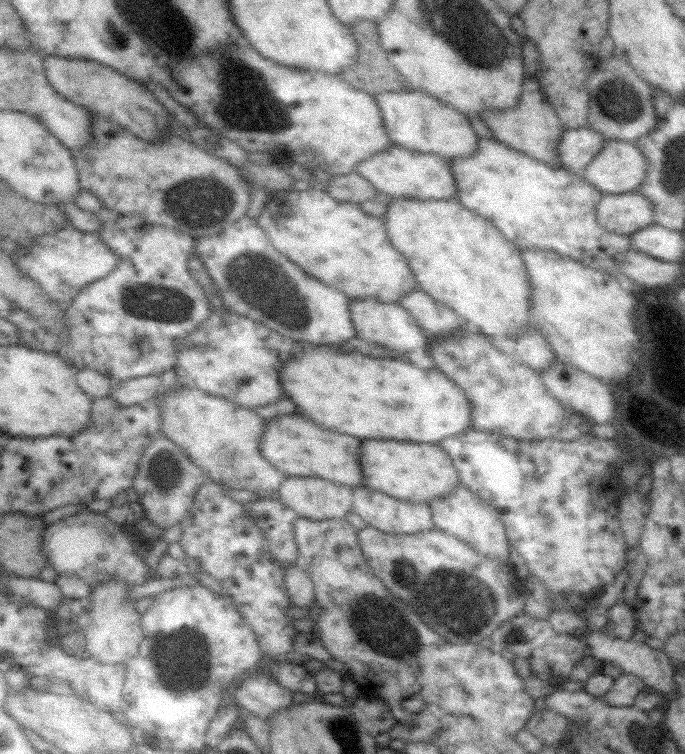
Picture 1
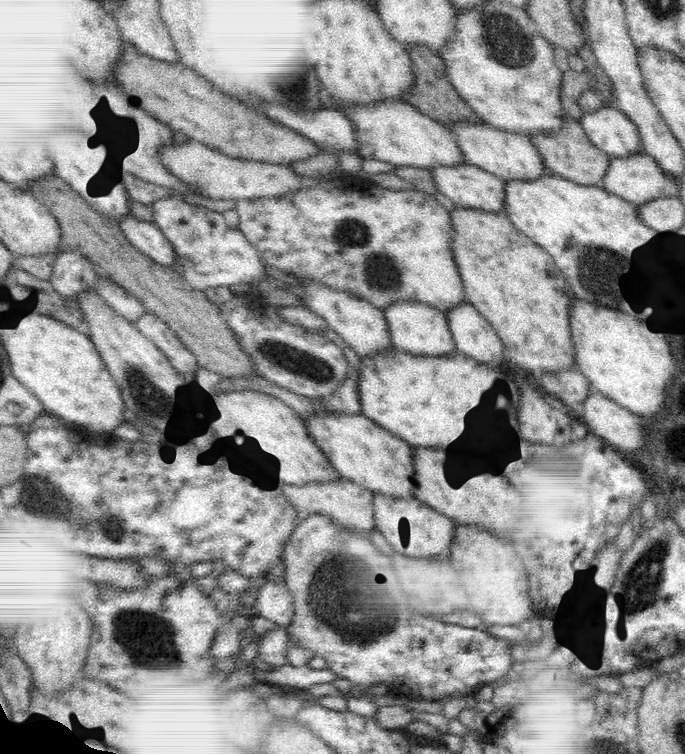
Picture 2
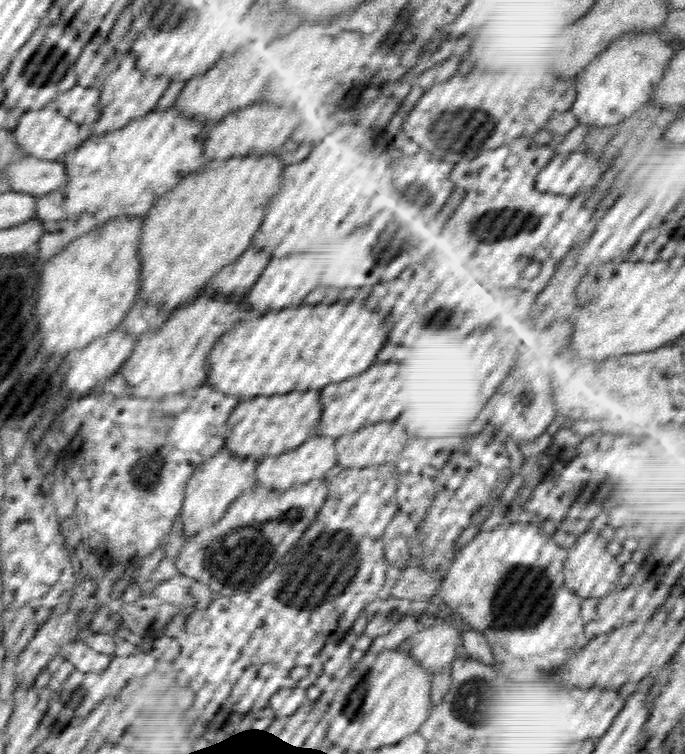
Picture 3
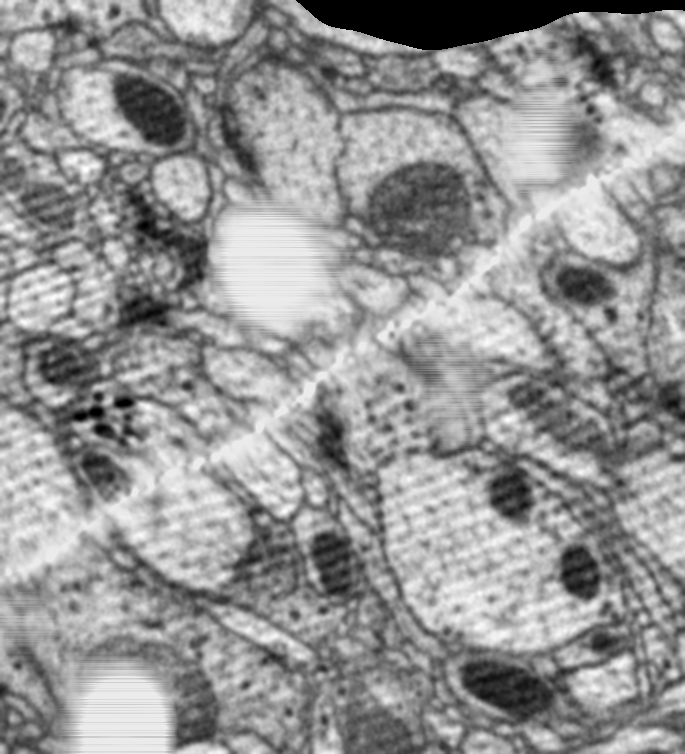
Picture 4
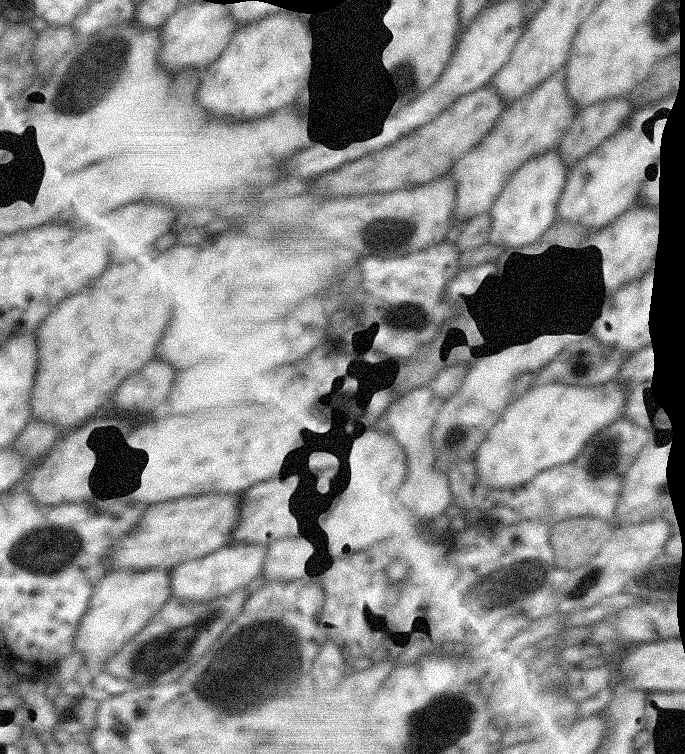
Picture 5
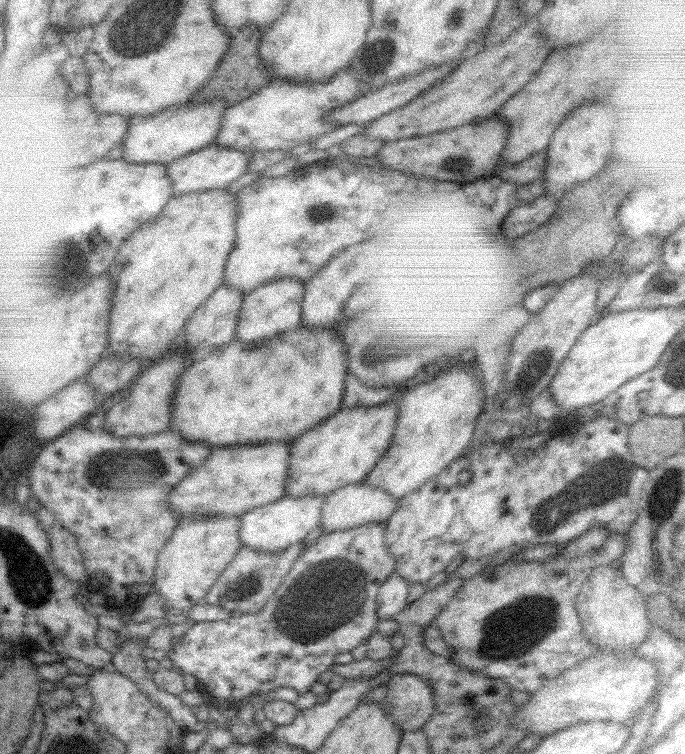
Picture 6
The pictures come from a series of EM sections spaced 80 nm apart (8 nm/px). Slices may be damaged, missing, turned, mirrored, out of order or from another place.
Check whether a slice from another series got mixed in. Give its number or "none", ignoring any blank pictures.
4

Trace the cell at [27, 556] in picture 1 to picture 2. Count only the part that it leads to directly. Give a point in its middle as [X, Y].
[0, 452]

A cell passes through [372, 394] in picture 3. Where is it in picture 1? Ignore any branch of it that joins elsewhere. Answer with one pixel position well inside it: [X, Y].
[294, 445]

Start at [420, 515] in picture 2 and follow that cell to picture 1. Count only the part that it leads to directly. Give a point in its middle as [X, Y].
[388, 514]

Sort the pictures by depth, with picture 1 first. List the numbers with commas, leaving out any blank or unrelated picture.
1, 3, 5, 6, 2

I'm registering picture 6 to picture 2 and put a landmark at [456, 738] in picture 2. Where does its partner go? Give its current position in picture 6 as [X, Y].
[218, 732]

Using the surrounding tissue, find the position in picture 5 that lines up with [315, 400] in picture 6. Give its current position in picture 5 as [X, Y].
[254, 466]

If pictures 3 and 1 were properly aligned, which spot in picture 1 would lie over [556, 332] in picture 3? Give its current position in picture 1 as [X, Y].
[118, 414]

